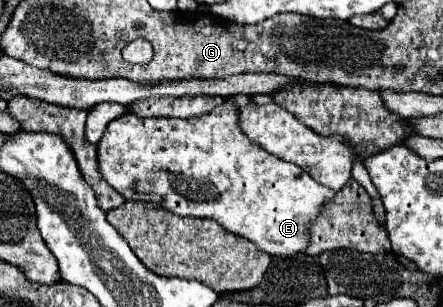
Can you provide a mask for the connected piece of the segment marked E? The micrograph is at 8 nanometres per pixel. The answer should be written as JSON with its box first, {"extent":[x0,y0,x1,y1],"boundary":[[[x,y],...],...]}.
{"extent":[98,101,334,257],"boundary":[[[226,101],[218,111],[194,119],[174,117],[136,117],[124,113],[110,121],[98,141],[98,169],[106,183],[114,187],[128,201],[150,201],[180,217],[208,217],[216,219],[226,231],[250,239],[258,249],[290,257],[302,253],[310,243],[310,223],[316,219],[322,203],[334,195],[334,191],[316,183],[306,171],[286,163],[260,147],[254,147],[250,139],[244,139],[238,131],[238,107]]]}

